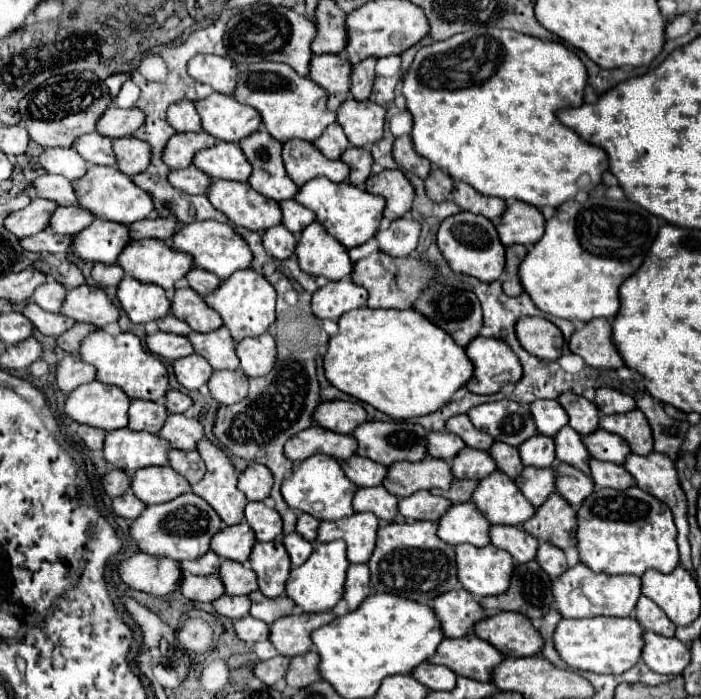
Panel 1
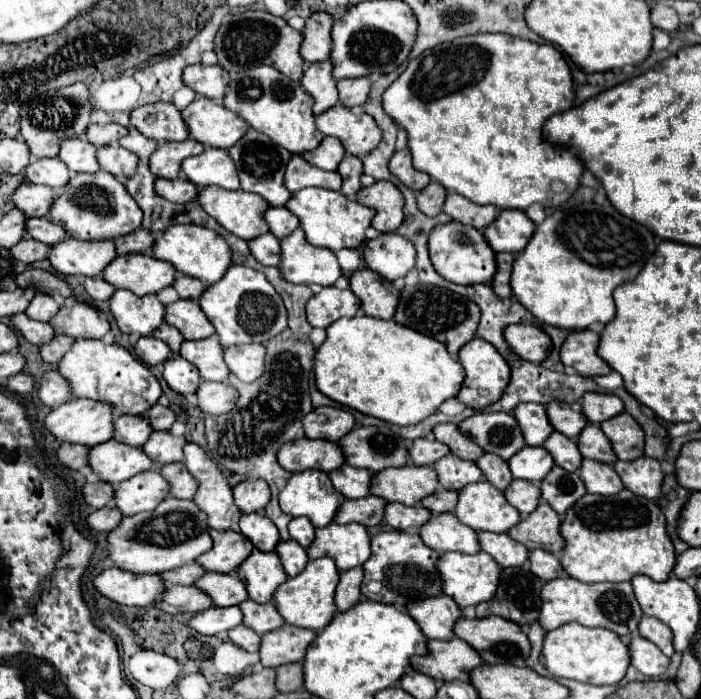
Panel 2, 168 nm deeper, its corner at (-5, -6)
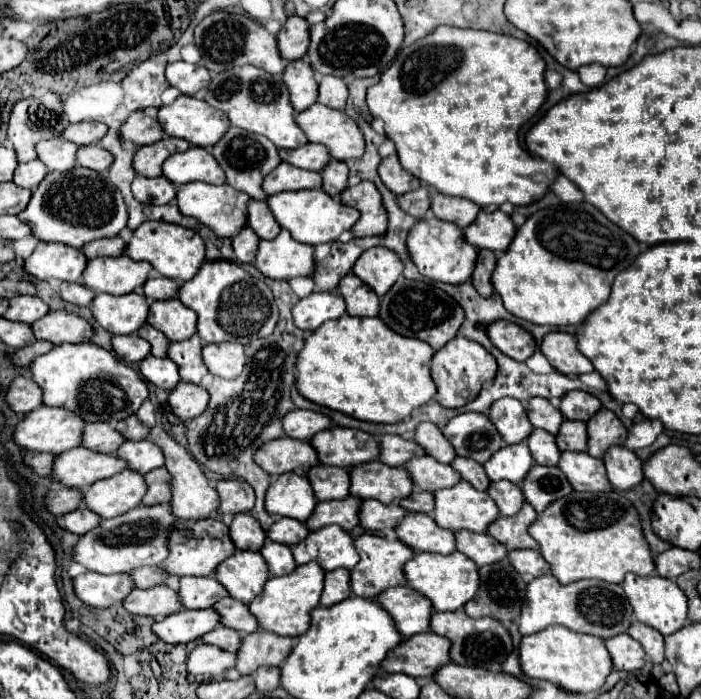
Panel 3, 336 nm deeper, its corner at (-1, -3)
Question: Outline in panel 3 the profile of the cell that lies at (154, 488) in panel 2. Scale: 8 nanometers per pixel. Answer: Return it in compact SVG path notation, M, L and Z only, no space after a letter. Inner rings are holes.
M124 469L114 477L100 479L82 491L84 507L98 513L102 519L118 517L140 505L146 493L146 483L140 473Z

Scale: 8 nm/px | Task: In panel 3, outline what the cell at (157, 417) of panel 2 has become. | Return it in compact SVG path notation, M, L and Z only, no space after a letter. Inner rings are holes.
M134 415L118 421L118 423L116 423L116 429L118 429L118 433L122 433L122 437L124 437L126 441L142 441L142 439L148 437L148 431L150 431L150 429L144 427Z

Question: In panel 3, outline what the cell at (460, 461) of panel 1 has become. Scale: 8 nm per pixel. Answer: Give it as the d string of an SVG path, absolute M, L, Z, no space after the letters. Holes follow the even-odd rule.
M424 455L424 457L414 457L406 461L406 471L412 479L412 483L422 489L422 491L436 491L444 487L452 487L454 483L460 481L460 475L450 469L450 465L442 465L436 459Z

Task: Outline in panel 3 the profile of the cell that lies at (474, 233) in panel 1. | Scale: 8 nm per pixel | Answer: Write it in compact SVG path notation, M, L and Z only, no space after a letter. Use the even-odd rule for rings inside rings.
M420 219L408 233L406 247L410 253L412 263L418 267L418 271L434 281L452 283L458 285L462 281L468 281L472 277L478 249L466 243L462 229L458 229L452 223L440 221L440 219Z

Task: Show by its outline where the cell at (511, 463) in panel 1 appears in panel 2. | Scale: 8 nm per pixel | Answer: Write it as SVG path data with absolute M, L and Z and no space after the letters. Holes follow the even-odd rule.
M484 454L476 460L476 464L480 466L480 470L484 472L484 478L490 480L496 488L500 490L506 490L510 486L510 482L514 480L510 468L508 468L508 462L500 460L500 456L494 456L494 454Z

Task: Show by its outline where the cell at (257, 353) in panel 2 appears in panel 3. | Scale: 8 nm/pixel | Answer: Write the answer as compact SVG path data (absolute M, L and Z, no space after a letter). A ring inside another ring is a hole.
M218 343L202 347L202 361L208 371L222 379L234 379L242 373L246 357L244 347L238 343Z

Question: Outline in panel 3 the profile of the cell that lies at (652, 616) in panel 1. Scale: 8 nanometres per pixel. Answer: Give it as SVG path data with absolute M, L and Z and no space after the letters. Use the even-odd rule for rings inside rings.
M636 621L634 625L630 625L628 635L642 645L644 653L652 659L654 665L664 661L664 637L658 631L654 631L652 627L642 625L642 623Z

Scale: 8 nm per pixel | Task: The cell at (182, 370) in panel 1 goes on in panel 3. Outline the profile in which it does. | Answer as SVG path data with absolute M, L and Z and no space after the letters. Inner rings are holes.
M148 355L146 359L140 361L140 375L148 383L152 383L164 391L172 391L180 383L178 365L174 365L174 361L170 361L168 357L160 359L160 357Z

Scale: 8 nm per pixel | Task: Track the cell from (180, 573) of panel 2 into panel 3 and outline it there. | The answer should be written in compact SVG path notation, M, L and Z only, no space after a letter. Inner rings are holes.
M142 567L128 573L136 589L150 589L154 585L160 585L168 579L168 575L160 567Z

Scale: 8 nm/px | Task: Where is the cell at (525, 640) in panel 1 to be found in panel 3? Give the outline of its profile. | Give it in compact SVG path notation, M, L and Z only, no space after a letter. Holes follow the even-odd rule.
M452 611L452 613L432 613L430 617L430 629L436 635L442 635L450 641L450 661L456 665L468 665L468 667L482 667L490 671L498 671L502 661L512 653L512 639L508 631L492 617L480 617L472 619L464 611Z

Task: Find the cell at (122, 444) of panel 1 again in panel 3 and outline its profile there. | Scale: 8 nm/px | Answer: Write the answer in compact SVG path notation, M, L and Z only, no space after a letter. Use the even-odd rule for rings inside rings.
M84 447L70 449L54 457L52 477L58 479L64 487L86 489L94 481L112 477L126 469L126 463L114 455L94 453Z

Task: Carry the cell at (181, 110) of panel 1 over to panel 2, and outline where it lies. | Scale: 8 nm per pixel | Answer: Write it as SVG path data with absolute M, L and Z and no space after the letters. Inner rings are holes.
M158 102L136 108L130 114L130 124L152 140L186 140L186 122L174 104Z

